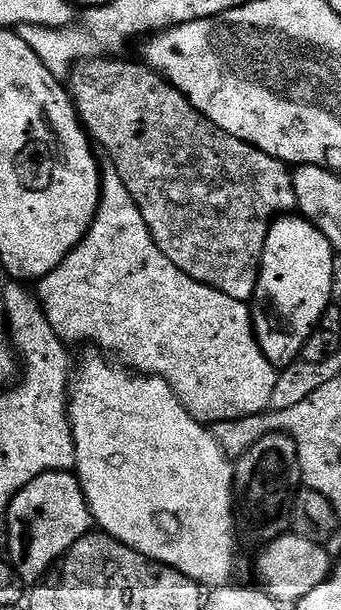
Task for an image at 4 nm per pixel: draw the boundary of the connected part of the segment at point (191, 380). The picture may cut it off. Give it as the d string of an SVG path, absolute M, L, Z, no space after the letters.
M105 163L102 168L100 205L90 230L82 238L79 246L66 259L53 272L46 274L44 279L39 281L38 288L40 288L38 299L44 308L46 318L52 329L60 335L61 340L72 346L75 344L97 344L101 348L97 348L101 353L111 354L113 357L121 356L121 358L116 358L123 361L129 369L146 376L162 378L174 390L174 394L180 399L184 409L201 424L211 426L227 420L259 416L269 411L278 369L276 365L268 361L266 354L262 354L256 332L252 328L251 307L245 301L230 298L230 294L222 294L218 290L190 278L182 270L178 270L178 266L174 266L174 262L170 262L170 258L166 258L166 254L162 254L162 250L158 250L158 246L146 226L146 218L142 218L142 210L138 210L130 190L126 190L126 182L122 182L122 178L118 178L118 170L112 163Z

